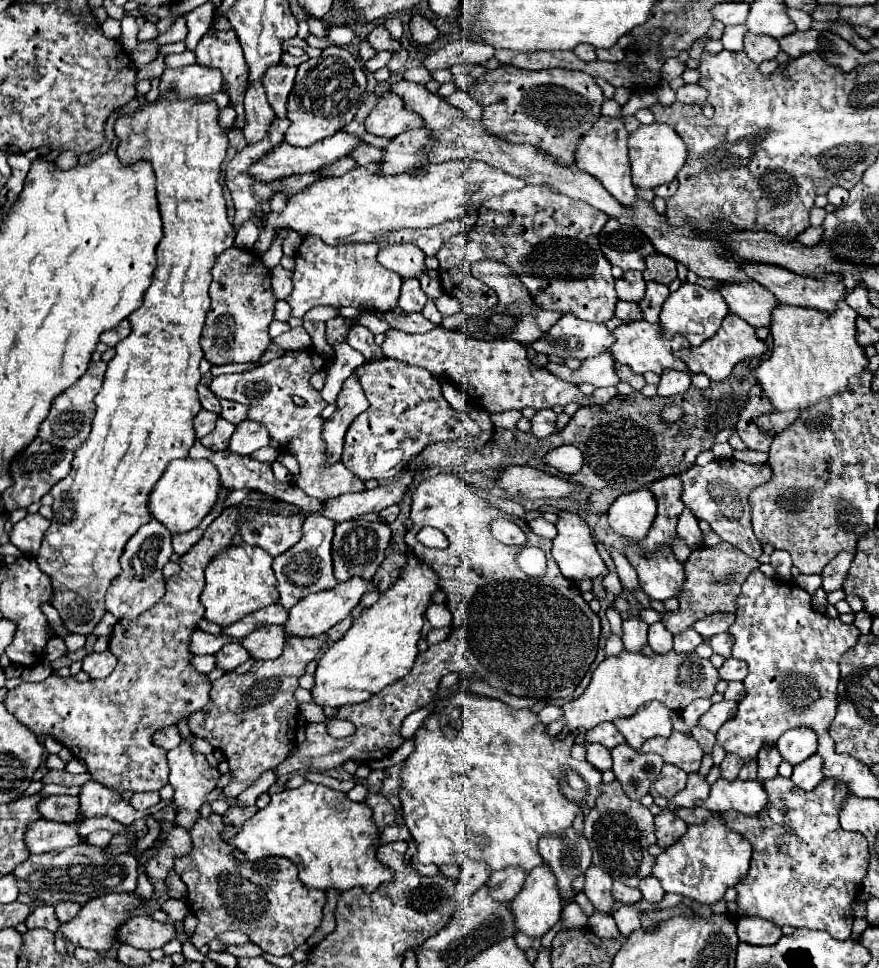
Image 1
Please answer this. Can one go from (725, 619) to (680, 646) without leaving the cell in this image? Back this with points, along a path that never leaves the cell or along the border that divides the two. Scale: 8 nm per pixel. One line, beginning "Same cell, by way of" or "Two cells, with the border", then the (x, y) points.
Two cells, with the border (692, 628), (694, 628), (705, 640)

